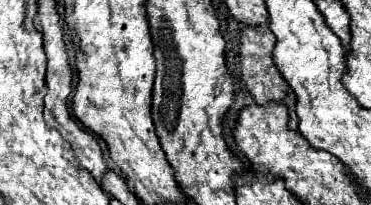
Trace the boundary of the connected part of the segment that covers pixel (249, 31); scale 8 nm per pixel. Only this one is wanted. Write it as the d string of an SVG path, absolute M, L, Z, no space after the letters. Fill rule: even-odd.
M269 26L243 28L243 32L241 32L241 80L245 82L247 90L251 92L251 96L255 98L257 104L267 104L267 102L287 104L289 114L291 114L291 128L295 128L297 126L297 120L295 120L297 118L295 116L295 98L293 98L293 104L291 104L289 102L291 88L289 88L289 84L285 80L281 80L281 72L277 70L277 66L273 62L273 46L275 46L275 36L269 30Z

